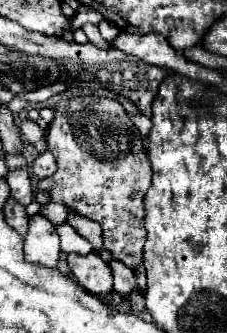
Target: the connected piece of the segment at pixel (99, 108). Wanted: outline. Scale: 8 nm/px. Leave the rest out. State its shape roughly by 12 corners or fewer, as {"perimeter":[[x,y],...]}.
{"perimeter":[[114,98],[56,106],[52,202],[130,268],[146,242],[144,138]]}

